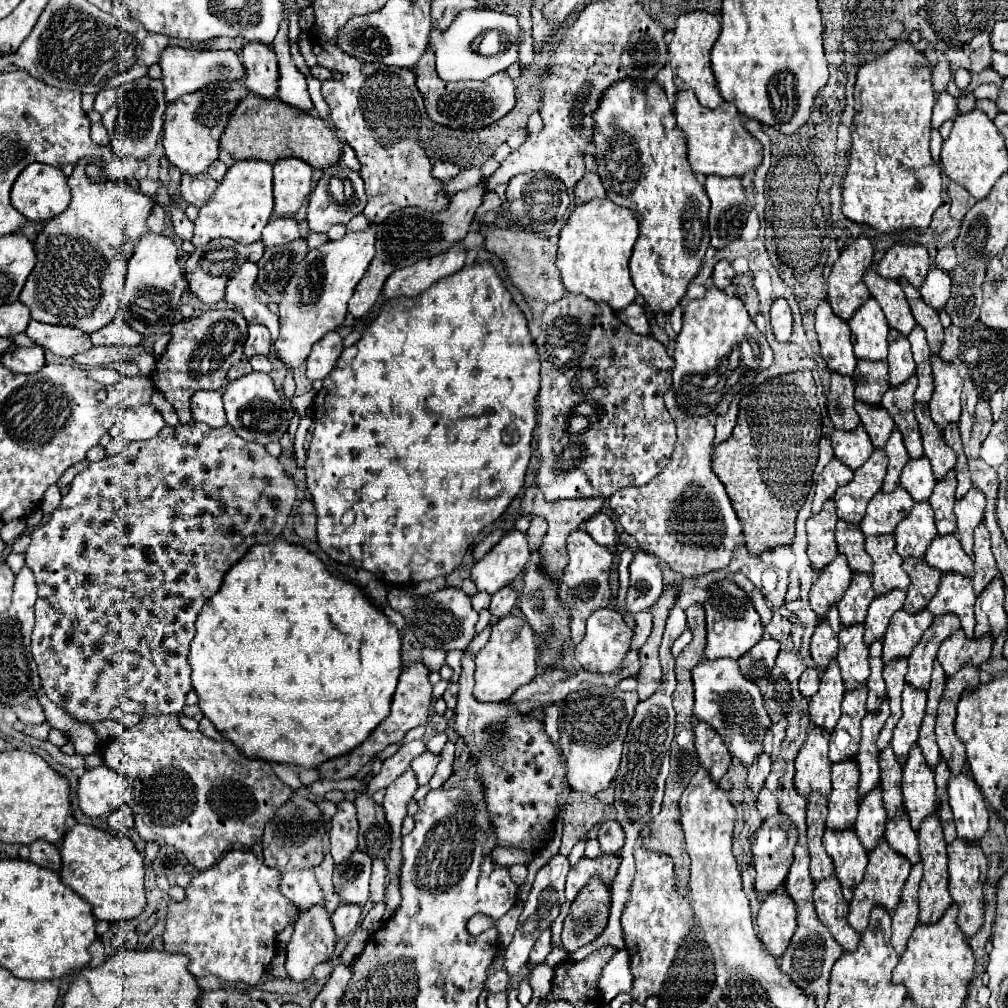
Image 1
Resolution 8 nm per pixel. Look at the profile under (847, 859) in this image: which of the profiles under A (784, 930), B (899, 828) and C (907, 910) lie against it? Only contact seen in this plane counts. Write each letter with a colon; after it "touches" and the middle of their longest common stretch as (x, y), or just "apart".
A: apart
B: apart
C: apart

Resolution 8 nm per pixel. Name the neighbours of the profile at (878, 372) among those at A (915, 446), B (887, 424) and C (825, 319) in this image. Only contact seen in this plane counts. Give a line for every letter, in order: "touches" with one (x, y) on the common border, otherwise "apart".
A: touches (883, 395)
B: touches (867, 402)
C: touches (855, 367)

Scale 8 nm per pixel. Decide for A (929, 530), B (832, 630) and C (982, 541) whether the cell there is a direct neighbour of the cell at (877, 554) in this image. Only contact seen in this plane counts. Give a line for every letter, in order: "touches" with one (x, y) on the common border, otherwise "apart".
A: touches (895, 547)
B: apart
C: apart

